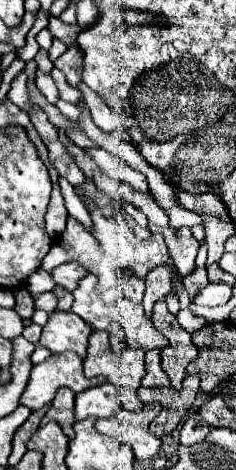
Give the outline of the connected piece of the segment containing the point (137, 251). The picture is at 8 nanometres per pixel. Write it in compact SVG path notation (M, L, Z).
M94 206L90 212L92 212L92 222L94 222L94 236L98 238L98 242L102 244L102 248L118 260L118 266L120 266L120 268L130 268L138 278L146 278L148 270L152 270L152 268L156 268L156 266L162 266L162 264L172 266L172 294L176 294L174 280L178 278L178 270L174 268L172 258L168 256L168 250L166 250L166 244L164 244L162 234L152 234L148 240L142 240L142 242L140 242L140 240L136 240L134 232L126 226L126 222L120 222L120 220L102 216L96 206Z

